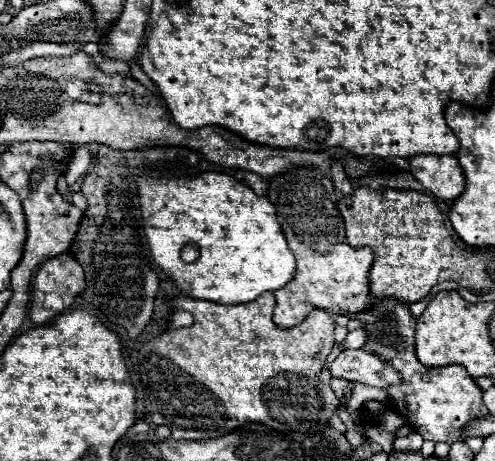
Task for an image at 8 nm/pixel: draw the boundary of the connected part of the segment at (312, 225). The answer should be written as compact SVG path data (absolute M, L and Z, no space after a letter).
M298 167L270 179L268 199L274 203L286 241L296 257L296 279L288 287L274 291L274 323L280 329L300 325L312 309L324 309L340 315L356 315L372 307L368 273L374 261L368 247L352 249L346 243L344 221L338 211L336 191L330 177L314 167Z

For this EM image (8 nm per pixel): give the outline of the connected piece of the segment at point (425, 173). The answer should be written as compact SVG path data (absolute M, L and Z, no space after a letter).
M420 155L410 159L412 175L438 199L454 201L464 193L466 179L454 155Z

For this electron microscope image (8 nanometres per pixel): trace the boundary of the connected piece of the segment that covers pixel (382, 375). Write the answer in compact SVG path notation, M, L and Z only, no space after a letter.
M362 349L342 351L330 363L328 369L334 377L358 381L372 387L390 387L390 385L402 383L402 375L390 363L384 363L376 359L376 355L366 353Z

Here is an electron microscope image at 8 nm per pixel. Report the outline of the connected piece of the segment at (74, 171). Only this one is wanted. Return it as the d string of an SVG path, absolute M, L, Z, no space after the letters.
M76 147L76 151L72 153L72 159L64 171L64 179L68 185L74 185L78 179L82 179L86 175L86 169L92 163L92 155L86 147Z

